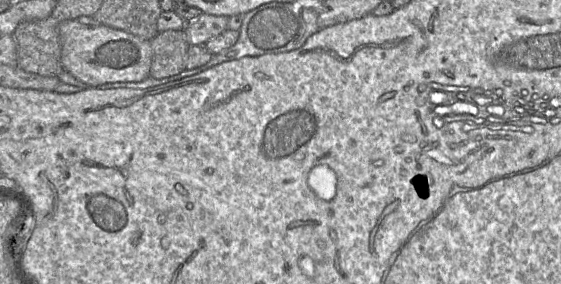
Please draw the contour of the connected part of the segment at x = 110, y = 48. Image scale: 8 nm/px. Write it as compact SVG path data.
M92 16L65 20L59 24L58 30L63 70L90 87L114 82L141 82L150 76L150 41L106 26Z

